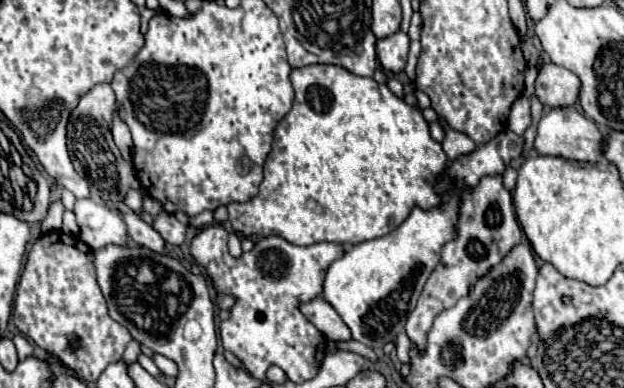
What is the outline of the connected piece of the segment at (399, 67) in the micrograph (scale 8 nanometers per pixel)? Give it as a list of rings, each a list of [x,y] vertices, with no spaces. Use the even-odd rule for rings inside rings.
[[[398,31],[398,33],[378,41],[376,53],[378,53],[378,61],[384,71],[388,71],[388,73],[404,71],[404,65],[408,59],[408,35]]]

